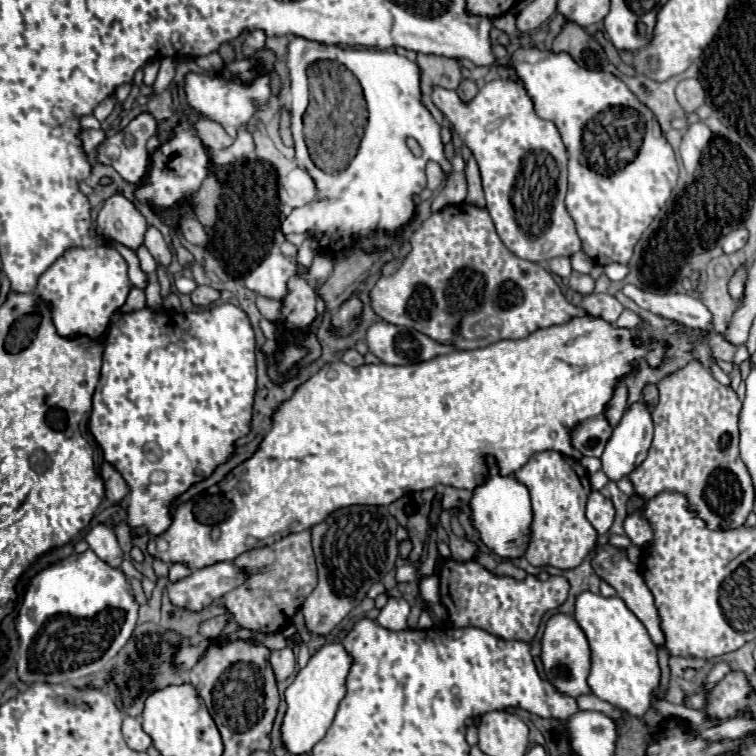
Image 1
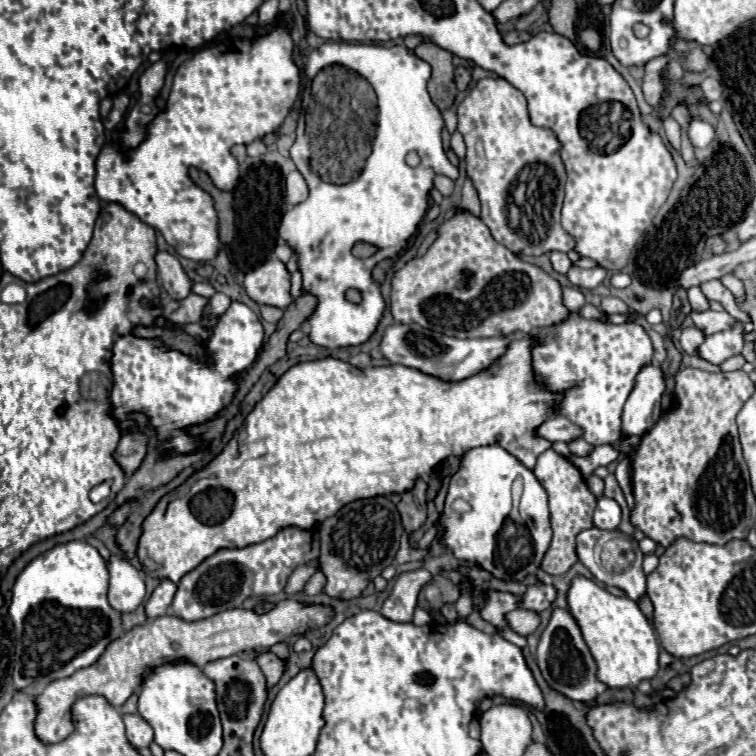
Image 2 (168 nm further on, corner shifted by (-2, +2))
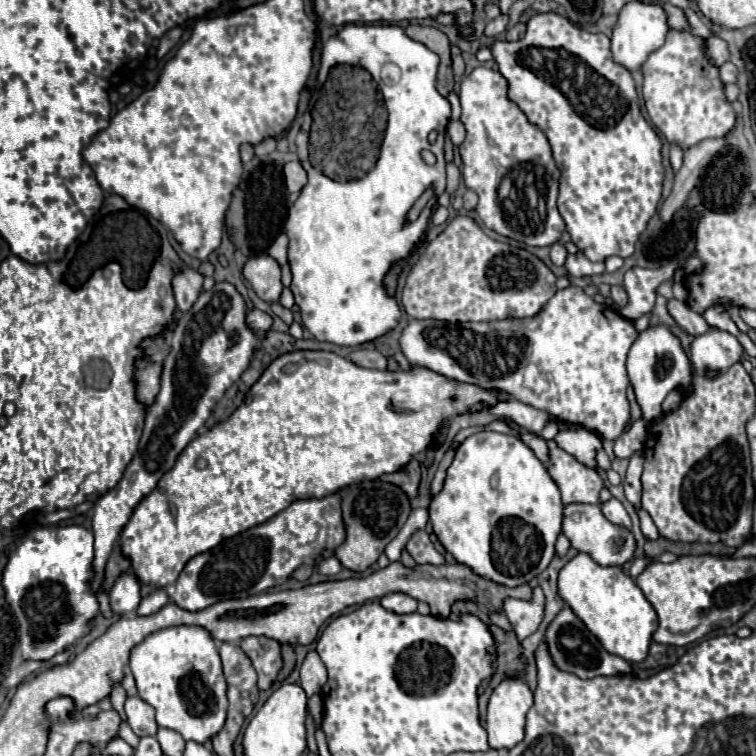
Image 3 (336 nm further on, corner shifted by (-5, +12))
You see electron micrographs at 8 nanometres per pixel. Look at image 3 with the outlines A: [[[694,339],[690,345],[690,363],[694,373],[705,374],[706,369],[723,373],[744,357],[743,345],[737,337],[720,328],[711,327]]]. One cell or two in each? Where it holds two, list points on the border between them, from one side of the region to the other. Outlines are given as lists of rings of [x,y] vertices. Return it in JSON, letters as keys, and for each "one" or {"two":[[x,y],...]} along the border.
{"A":"one"}

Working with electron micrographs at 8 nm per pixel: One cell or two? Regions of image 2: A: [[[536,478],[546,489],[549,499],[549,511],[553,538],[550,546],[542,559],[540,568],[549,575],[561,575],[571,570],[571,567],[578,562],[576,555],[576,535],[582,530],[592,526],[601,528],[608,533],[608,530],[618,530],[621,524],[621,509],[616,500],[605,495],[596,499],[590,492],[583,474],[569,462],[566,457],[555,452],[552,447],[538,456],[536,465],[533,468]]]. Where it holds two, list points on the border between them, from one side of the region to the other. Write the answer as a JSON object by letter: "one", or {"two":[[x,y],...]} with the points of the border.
{"A":{"two":[[597,499],[592,513],[593,525]]}}

